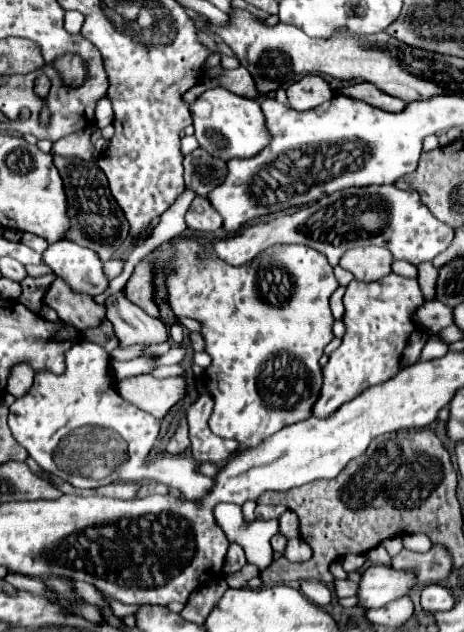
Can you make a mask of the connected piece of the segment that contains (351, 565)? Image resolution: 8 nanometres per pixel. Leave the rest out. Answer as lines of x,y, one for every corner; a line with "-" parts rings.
346,555
342,559
344,571
358,571
366,563
366,555

